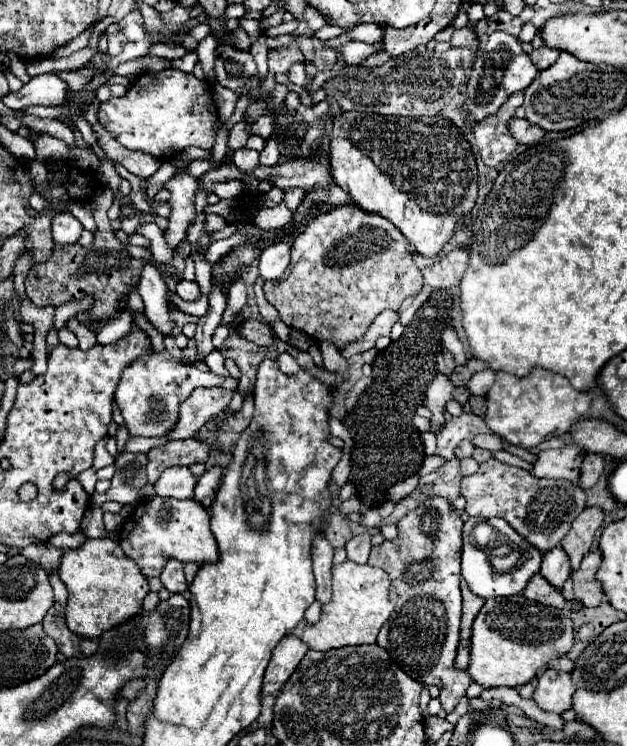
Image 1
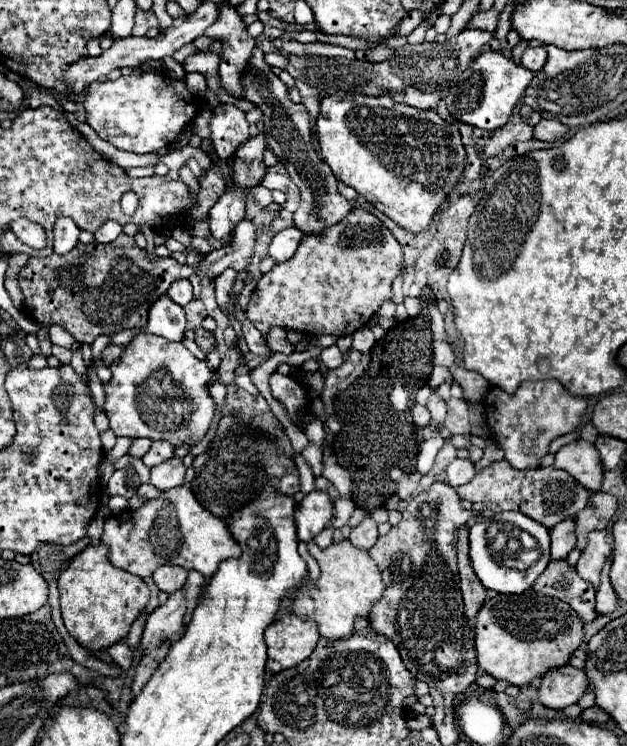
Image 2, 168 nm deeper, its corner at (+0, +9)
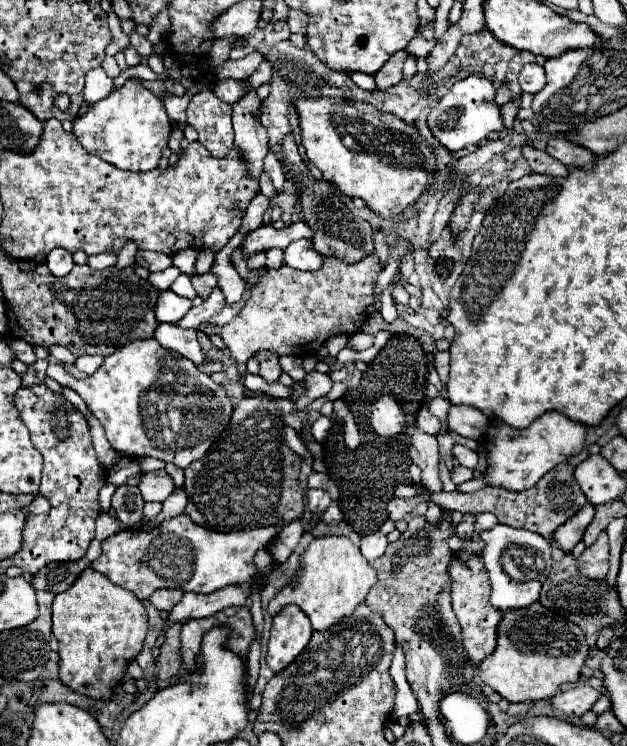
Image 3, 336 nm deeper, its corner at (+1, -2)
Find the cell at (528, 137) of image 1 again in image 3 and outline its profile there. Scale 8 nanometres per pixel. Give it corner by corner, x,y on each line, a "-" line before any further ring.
555,134
555,136
549,140
545,152
547,152
551,158
563,162
565,166
573,166
573,168
575,168
575,166
581,166
581,168
585,168
585,170
589,170
591,164
593,164
593,160
595,160
595,156
593,156
589,150
585,150
583,146
571,142
571,140
565,138
563,134

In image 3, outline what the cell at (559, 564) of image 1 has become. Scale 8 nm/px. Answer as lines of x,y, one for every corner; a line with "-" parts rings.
585,504
585,508
581,512
577,512
577,516
573,516
573,520
569,520
569,524
563,524
561,528
557,528
557,532
553,534
553,542
563,550
563,552
571,552
575,548
577,542
581,542
585,528
589,526
589,522
593,520
593,506

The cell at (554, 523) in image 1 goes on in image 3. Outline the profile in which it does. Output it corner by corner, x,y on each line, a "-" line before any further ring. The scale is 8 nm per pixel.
559,464
557,468
553,468
549,474
545,474
533,488
529,490
521,490
521,492
513,492
513,490
505,490
505,488
497,488
497,486
487,486
479,492
473,494
463,494
463,492
439,492
439,494
431,494
431,500
435,504
439,504
441,508
447,510
459,510
459,512
469,512
469,514
479,514
479,512
491,512
497,516
497,520
501,524
513,526
513,528
527,528
531,532
537,532
545,538
551,538
553,532
565,524
569,518
573,518
585,504
587,498
581,492
579,484
573,480
573,466
567,464

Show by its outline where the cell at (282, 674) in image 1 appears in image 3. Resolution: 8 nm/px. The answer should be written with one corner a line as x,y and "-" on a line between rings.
285,608
273,618
271,638
267,644
267,664
273,672
287,668
309,644
313,626
299,608

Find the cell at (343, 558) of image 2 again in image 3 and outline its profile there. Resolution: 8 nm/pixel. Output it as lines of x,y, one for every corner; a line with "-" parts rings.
345,536
315,538
301,556
301,572
295,584
285,586
267,606
271,616
277,616
285,606
299,606
319,632
329,630
343,618
351,616
359,604
365,602
369,590
375,586
377,574
371,564
361,556
359,548

